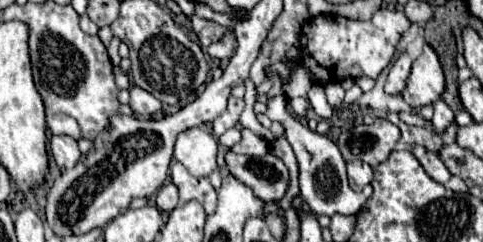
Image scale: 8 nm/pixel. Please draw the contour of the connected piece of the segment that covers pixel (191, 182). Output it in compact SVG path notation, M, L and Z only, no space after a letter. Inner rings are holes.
M173 163L171 165L171 179L179 189L181 203L195 199L203 205L207 215L215 213L217 193L215 193L215 189L213 189L213 185L209 183L207 177L193 177L181 163Z

